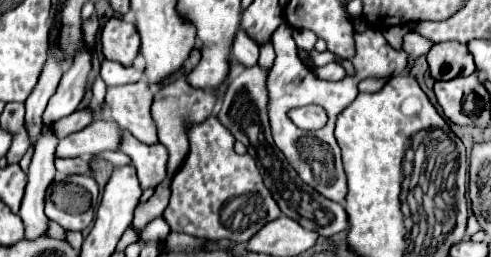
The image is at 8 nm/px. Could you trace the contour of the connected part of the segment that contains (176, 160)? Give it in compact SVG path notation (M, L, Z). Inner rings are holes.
M188 71L180 79L160 87L160 91L154 95L154 103L152 103L152 115L154 115L154 121L158 123L160 141L168 149L168 174L170 175L173 175L182 166L186 153L188 153L188 141L180 141L180 139L186 139L184 125L186 123L202 123L206 117L210 117L214 111L214 105L220 101L220 95L222 95L222 89L212 91L212 89L192 87L186 81L186 75L188 75Z

